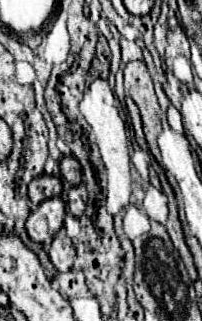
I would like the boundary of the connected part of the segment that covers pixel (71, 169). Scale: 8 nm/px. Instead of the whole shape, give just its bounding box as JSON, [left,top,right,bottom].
[60,156,82,186]

